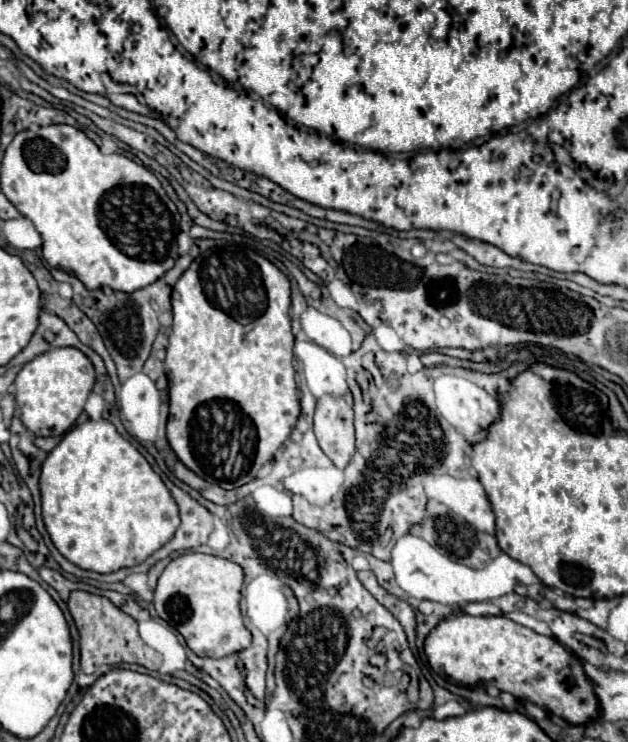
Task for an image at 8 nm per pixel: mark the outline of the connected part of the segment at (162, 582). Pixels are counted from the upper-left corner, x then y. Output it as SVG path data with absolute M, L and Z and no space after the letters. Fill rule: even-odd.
M189 552L169 562L169 566L159 576L153 606L157 614L169 622L187 642L187 646L201 658L223 658L243 648L251 646L251 632L245 628L243 614L241 614L241 586L243 586L243 568L231 560L211 556L211 554L197 554Z

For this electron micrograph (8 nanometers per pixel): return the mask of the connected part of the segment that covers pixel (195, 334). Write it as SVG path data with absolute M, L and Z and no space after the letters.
M225 242L225 244L213 246L213 248L205 250L205 252L201 252L201 254L191 262L191 266L183 272L183 276L181 276L181 278L175 282L175 286L173 286L171 304L173 304L173 326L171 326L169 346L167 346L167 356L165 356L165 374L167 374L167 378L169 378L169 422L167 422L167 440L169 440L171 448L173 448L173 452L179 456L179 460L181 460L187 468L191 468L195 474L199 474L199 476L205 478L207 482L213 482L213 484L217 484L217 486L221 486L221 488L227 488L227 490L237 488L237 486L241 486L241 484L245 484L245 482L249 482L249 480L253 480L253 478L257 476L257 472L259 472L259 468L263 466L263 462L267 462L267 458L271 458L271 456L277 452L277 448L281 448L281 444L289 438L291 428L293 428L297 416L301 414L299 394L297 394L297 384L295 384L295 368L293 368L293 334L291 334L291 316L289 316L289 306L291 306L289 280L287 280L287 276L285 276L275 264L271 264L267 258L259 256L259 254L253 252L251 248L243 248L243 246L235 246L235 244Z

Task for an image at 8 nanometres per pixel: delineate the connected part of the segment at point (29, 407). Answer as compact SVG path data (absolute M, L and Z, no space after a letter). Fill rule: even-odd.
M53 348L27 362L15 378L15 400L23 424L35 436L63 436L83 412L95 384L91 360L77 348Z

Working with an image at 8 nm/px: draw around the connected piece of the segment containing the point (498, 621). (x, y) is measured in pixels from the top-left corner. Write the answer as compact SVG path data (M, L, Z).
M453 614L447 620L439 620L439 624L427 634L425 640L427 662L435 672L445 672L459 684L475 686L479 682L499 682L503 690L513 694L515 698L525 696L543 710L549 710L569 724L583 724L589 718L597 718L597 694L593 684L583 672L583 666L577 658L553 636L541 636L531 628L525 628L513 622L509 616L469 616L469 614Z

